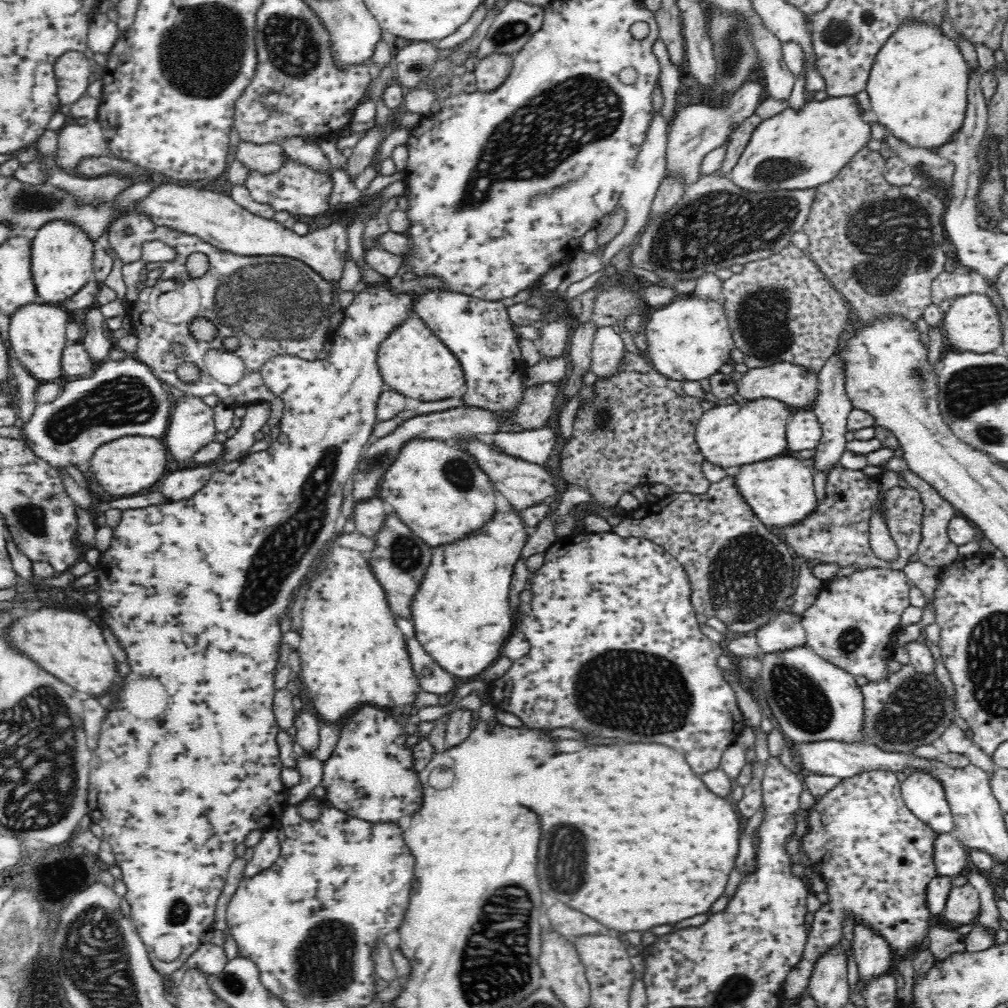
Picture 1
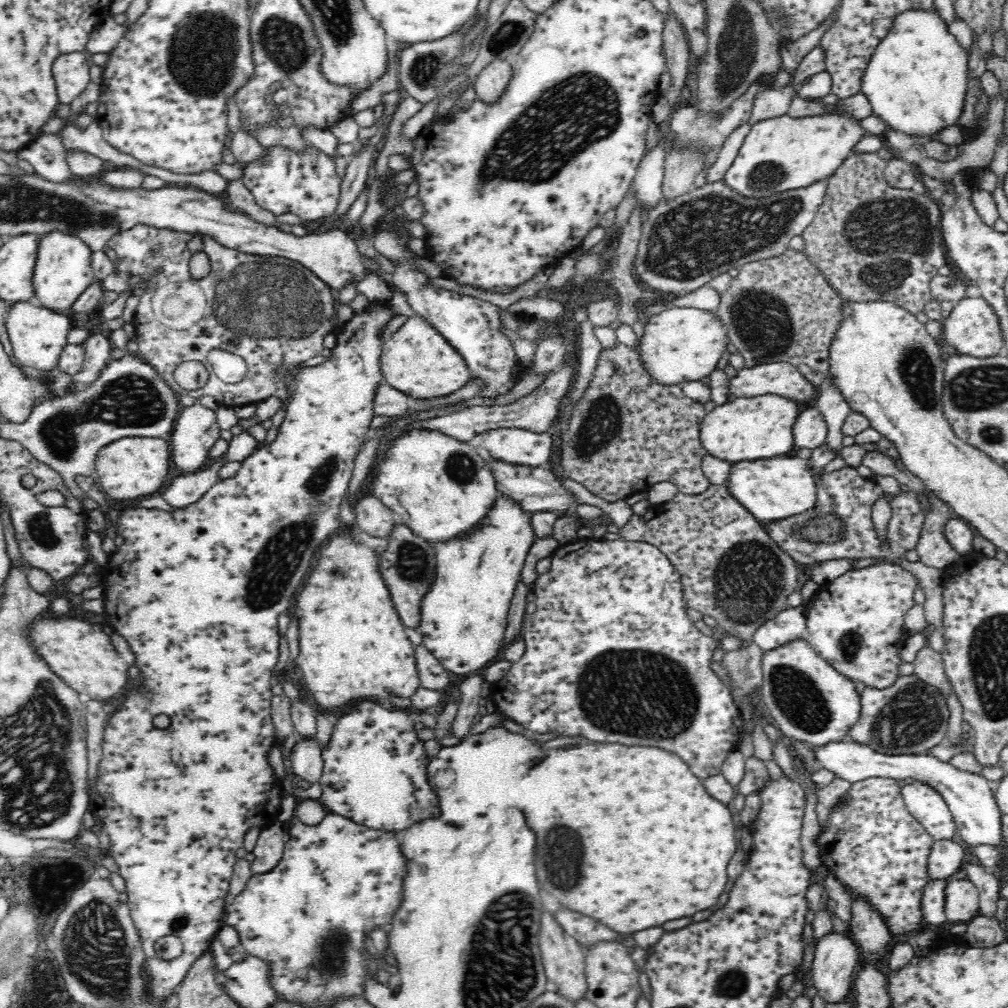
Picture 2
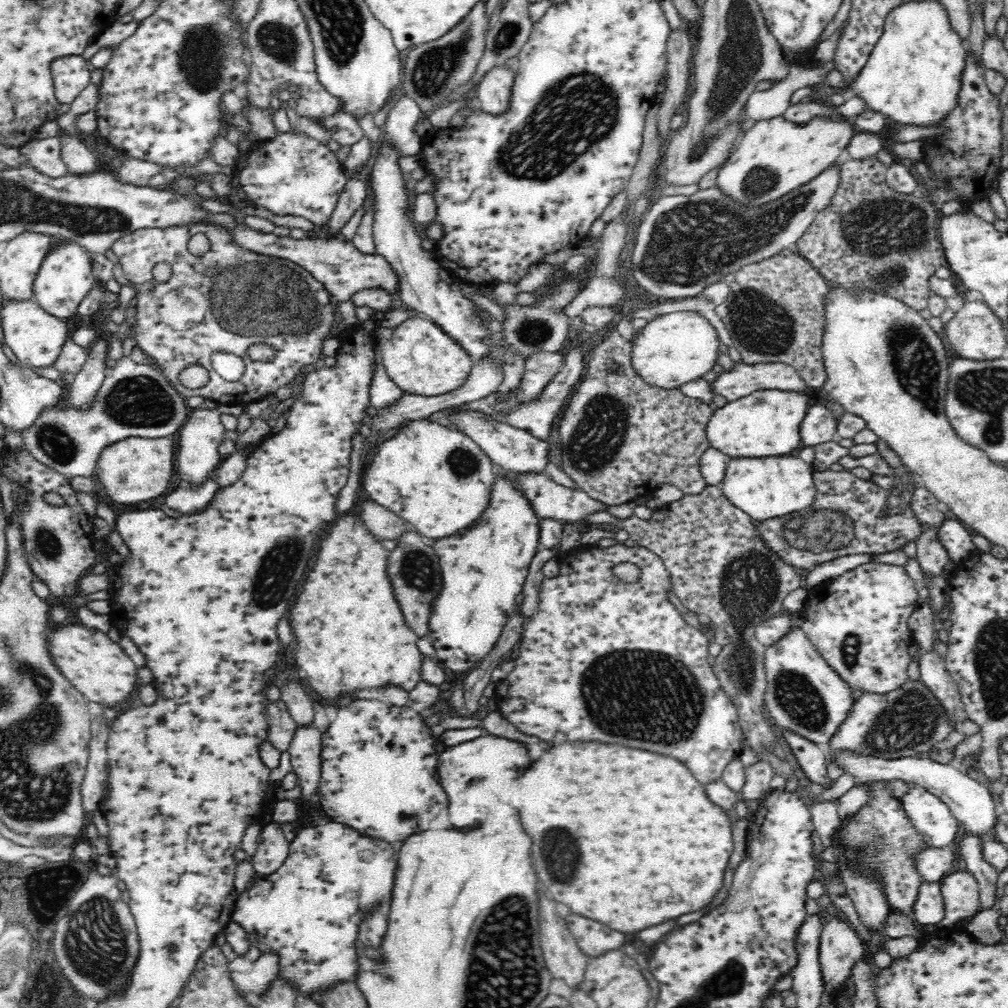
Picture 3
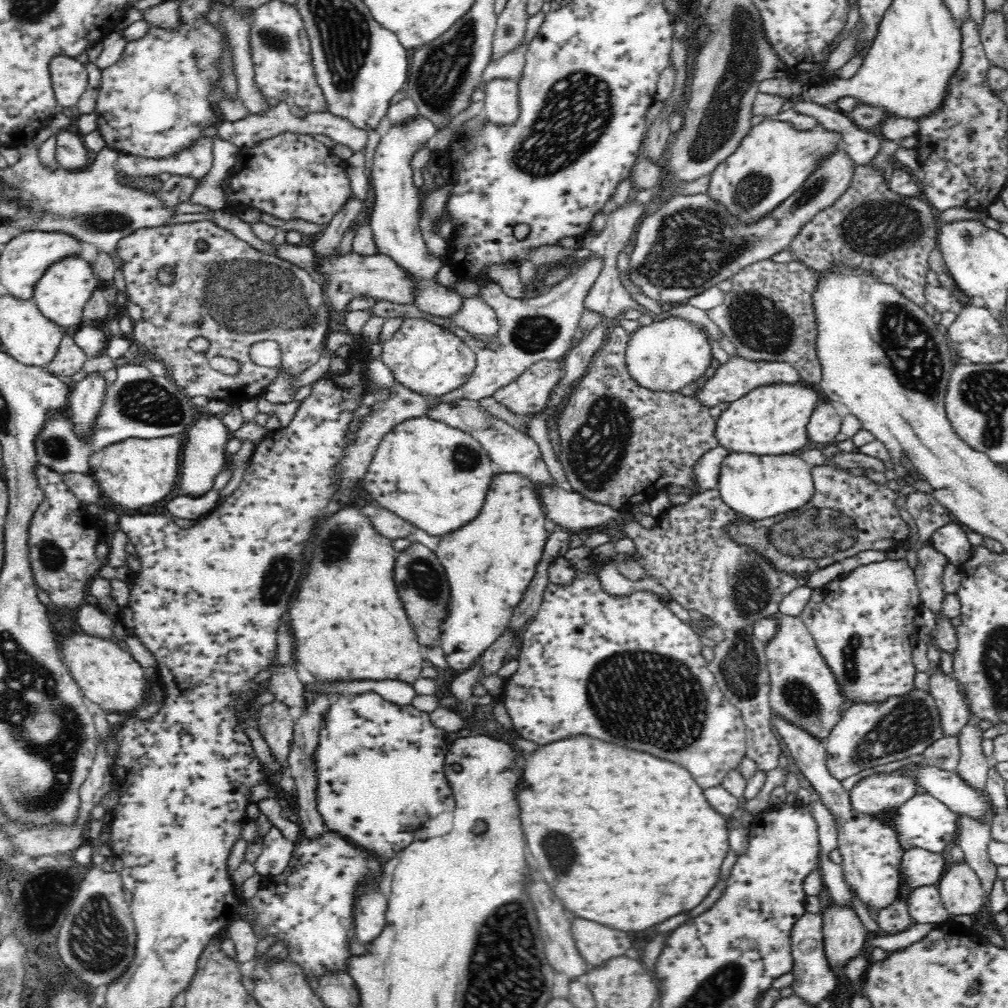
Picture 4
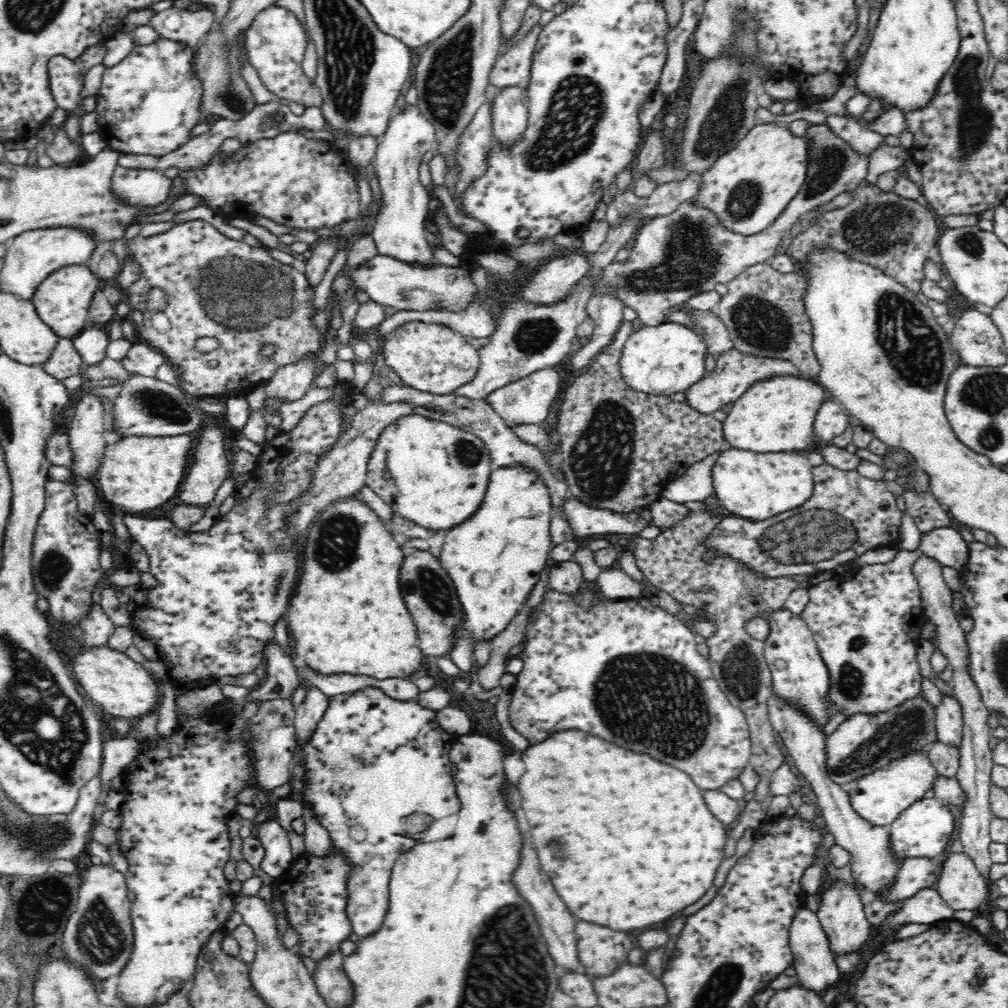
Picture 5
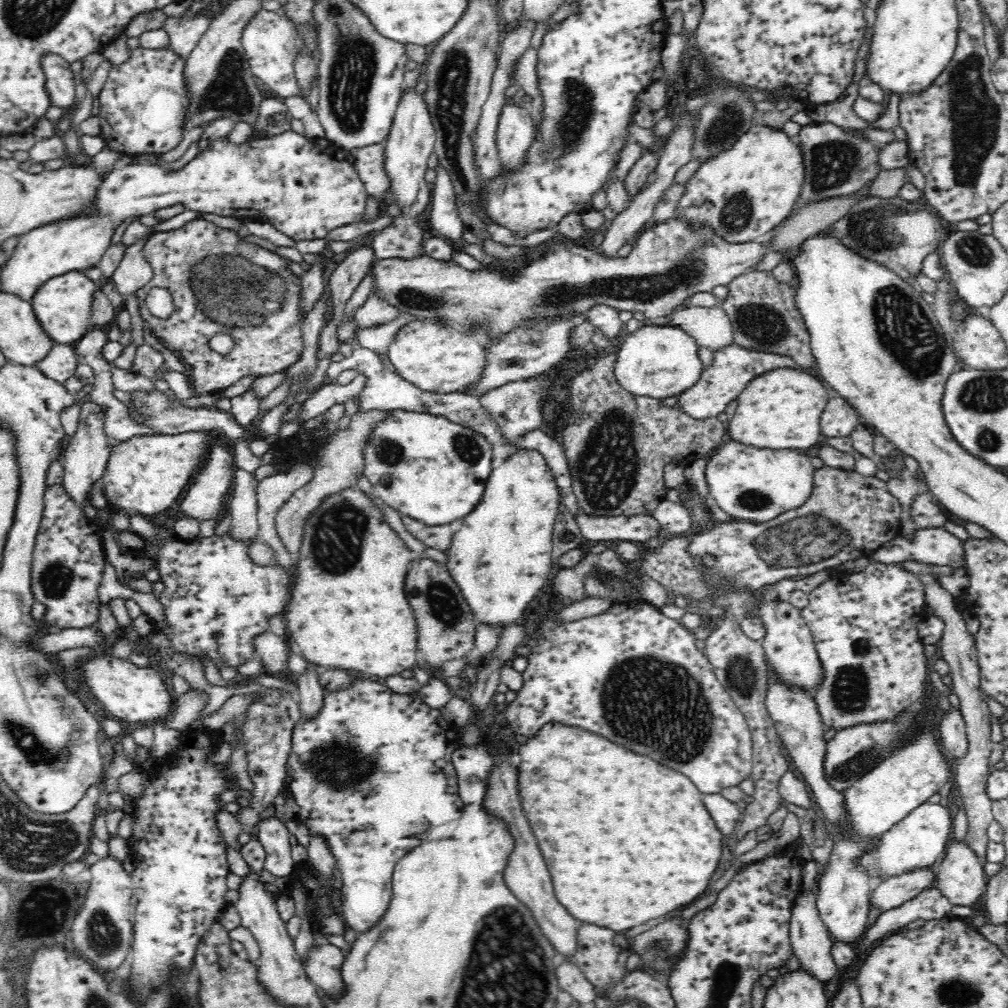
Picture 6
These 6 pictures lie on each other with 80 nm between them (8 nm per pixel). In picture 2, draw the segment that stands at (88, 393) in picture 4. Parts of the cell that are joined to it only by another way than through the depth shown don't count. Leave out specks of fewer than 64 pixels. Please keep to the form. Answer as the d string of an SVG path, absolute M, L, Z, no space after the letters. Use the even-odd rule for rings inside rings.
M101 333L89 334L82 345L85 350L84 366L82 372L72 377L73 387L93 381L111 360L110 352L114 347L111 339Z

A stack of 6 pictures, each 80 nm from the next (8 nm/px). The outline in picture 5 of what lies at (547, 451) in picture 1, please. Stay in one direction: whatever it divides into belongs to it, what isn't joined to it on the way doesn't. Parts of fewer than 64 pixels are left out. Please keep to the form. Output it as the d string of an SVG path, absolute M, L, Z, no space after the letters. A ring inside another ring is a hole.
M384 379L383 383L382 393L375 401L384 403L386 401L410 401L410 403L416 405L416 408L414 408L416 409L416 414L432 420L440 420L450 426L460 428L464 432L471 432L474 436L480 438L488 449L493 470L498 470L498 468L516 468L516 466L529 470L544 483L552 503L560 503L562 498L568 494L566 483L559 482L558 478L554 476L552 468L548 466L546 458L542 456L542 450L536 444L530 444L530 442L524 442L522 438L518 438L514 433L514 429L494 411L485 399L472 400L463 396L454 396L453 394L428 394L427 392L413 390L408 385L396 386L387 379Z

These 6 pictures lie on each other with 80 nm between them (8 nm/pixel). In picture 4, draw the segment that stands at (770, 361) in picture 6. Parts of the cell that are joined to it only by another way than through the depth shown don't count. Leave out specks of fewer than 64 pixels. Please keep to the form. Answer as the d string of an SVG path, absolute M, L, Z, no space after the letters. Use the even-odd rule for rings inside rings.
M740 355L729 356L725 364L720 364L713 376L708 378L704 386L697 390L696 399L700 399L708 407L716 406L720 402L734 402L752 392L754 388L770 386L770 384L799 384L801 378L799 372L786 362L750 362Z

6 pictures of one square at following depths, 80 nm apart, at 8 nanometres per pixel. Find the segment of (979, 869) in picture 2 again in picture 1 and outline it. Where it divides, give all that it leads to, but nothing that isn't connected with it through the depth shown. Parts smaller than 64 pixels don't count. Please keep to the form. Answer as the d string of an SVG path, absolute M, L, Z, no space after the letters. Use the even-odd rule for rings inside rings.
M970 872L968 882L979 892L980 912L973 925L964 924L955 926L956 932L960 934L970 934L976 926L988 930L988 932L998 932L1000 922L1002 922L996 901L994 900L994 887L990 885L986 875L981 872Z

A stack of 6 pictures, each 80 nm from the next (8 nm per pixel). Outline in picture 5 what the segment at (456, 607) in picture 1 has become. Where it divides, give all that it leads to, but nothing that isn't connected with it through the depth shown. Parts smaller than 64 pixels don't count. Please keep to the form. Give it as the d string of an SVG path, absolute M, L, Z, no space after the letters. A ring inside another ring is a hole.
M516 466L516 468L498 468L498 470L493 470L493 474L490 476L484 500L482 504L480 504L480 508L474 512L475 516L466 520L466 522L463 522L463 524L460 524L458 527L452 528L450 532L444 536L444 544L442 544L442 550L440 550L440 554L438 554L438 559L444 567L444 570L448 573L448 576L450 576L452 582L454 582L454 590L456 590L459 600L458 607L460 608L459 622L451 633L451 647L450 652L447 653L448 656L450 656L450 660L452 660L464 674L468 673L468 671L473 668L473 664L475 663L474 654L477 650L476 644L480 644L480 642L490 642L494 636L502 632L502 630L510 624L510 620L518 614L519 608L527 599L528 593L534 588L534 584L538 582L540 572L546 568L546 559L550 557L550 548L552 548L550 535L551 508L552 502L548 489L535 474L532 474L532 472L521 466Z

